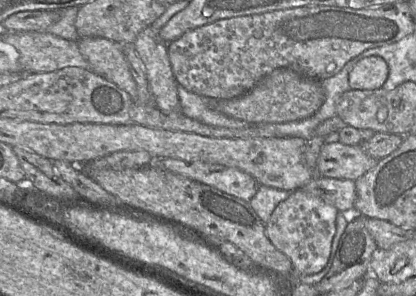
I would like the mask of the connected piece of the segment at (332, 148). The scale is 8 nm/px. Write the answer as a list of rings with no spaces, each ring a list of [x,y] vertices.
[[[324,143],[316,163],[316,173],[321,177],[355,181],[374,168],[378,161],[367,154],[362,145]]]

